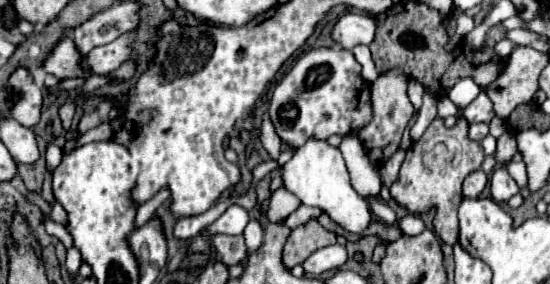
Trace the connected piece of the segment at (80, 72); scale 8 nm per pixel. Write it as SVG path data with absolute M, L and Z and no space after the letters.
M64 39L60 41L44 61L44 71L56 75L58 79L72 79L72 77L84 77L88 79L90 73L82 69L84 55L76 49L74 41Z

